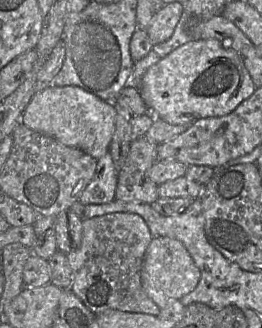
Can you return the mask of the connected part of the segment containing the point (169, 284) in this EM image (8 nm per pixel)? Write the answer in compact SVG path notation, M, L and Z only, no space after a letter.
M153 237L142 260L140 277L144 291L162 309L195 289L200 280L200 270L180 241Z

